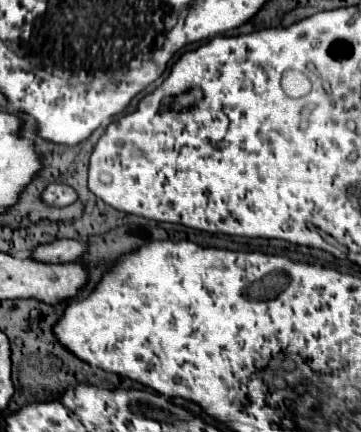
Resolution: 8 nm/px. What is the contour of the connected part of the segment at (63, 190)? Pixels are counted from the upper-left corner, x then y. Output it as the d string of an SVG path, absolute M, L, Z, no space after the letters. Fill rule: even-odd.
M49 184L43 192L43 200L49 206L69 206L77 200L77 192L67 184Z

